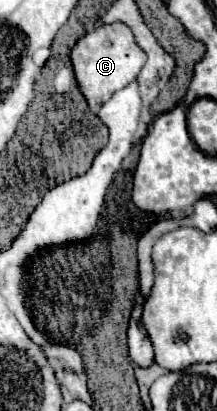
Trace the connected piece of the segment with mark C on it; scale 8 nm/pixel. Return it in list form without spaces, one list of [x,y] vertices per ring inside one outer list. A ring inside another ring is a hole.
[[[112,23],[112,25],[98,27],[92,33],[86,33],[72,47],[70,59],[74,65],[78,87],[86,97],[88,105],[94,109],[96,105],[106,103],[116,91],[124,89],[128,83],[132,83],[138,77],[142,65],[146,63],[146,53],[138,49],[134,35],[130,33],[130,29],[126,29],[126,25]]]

